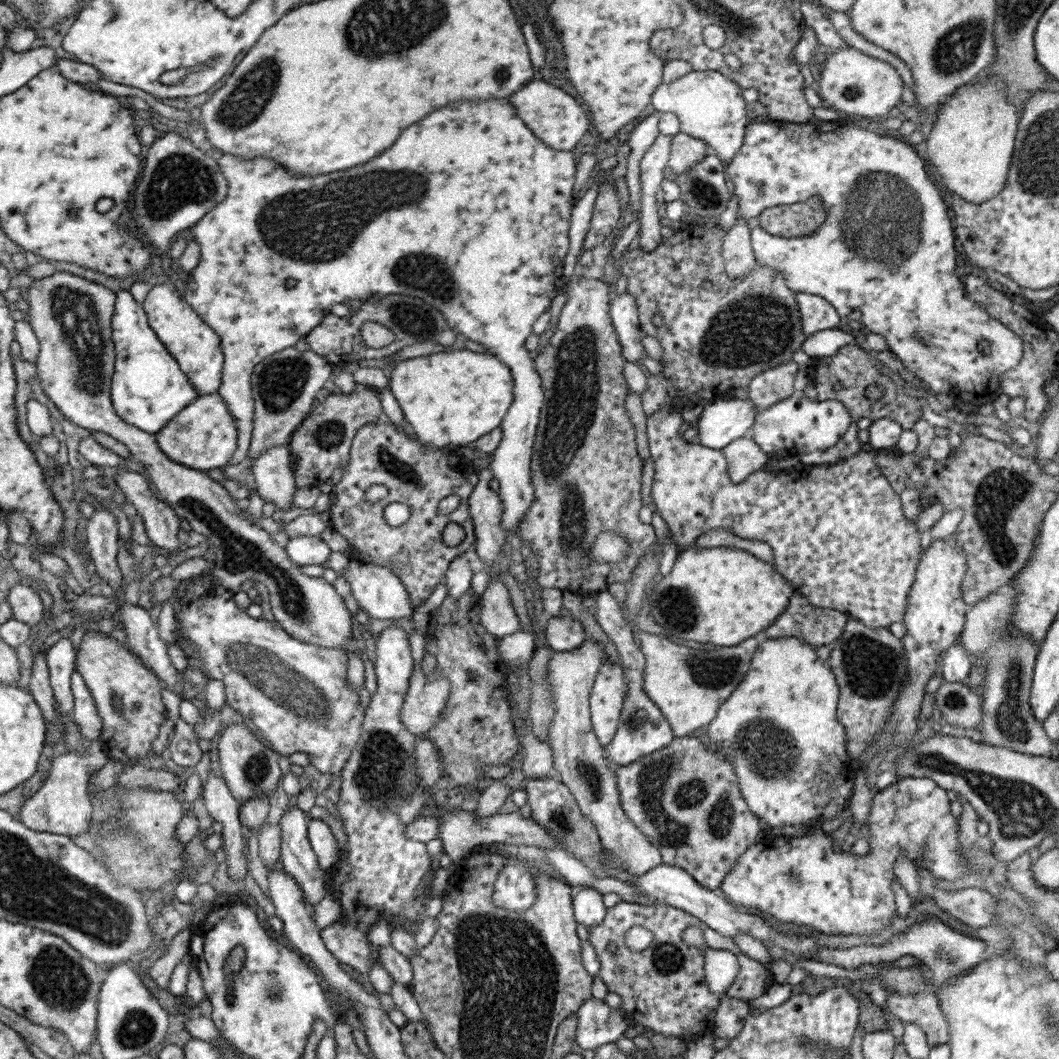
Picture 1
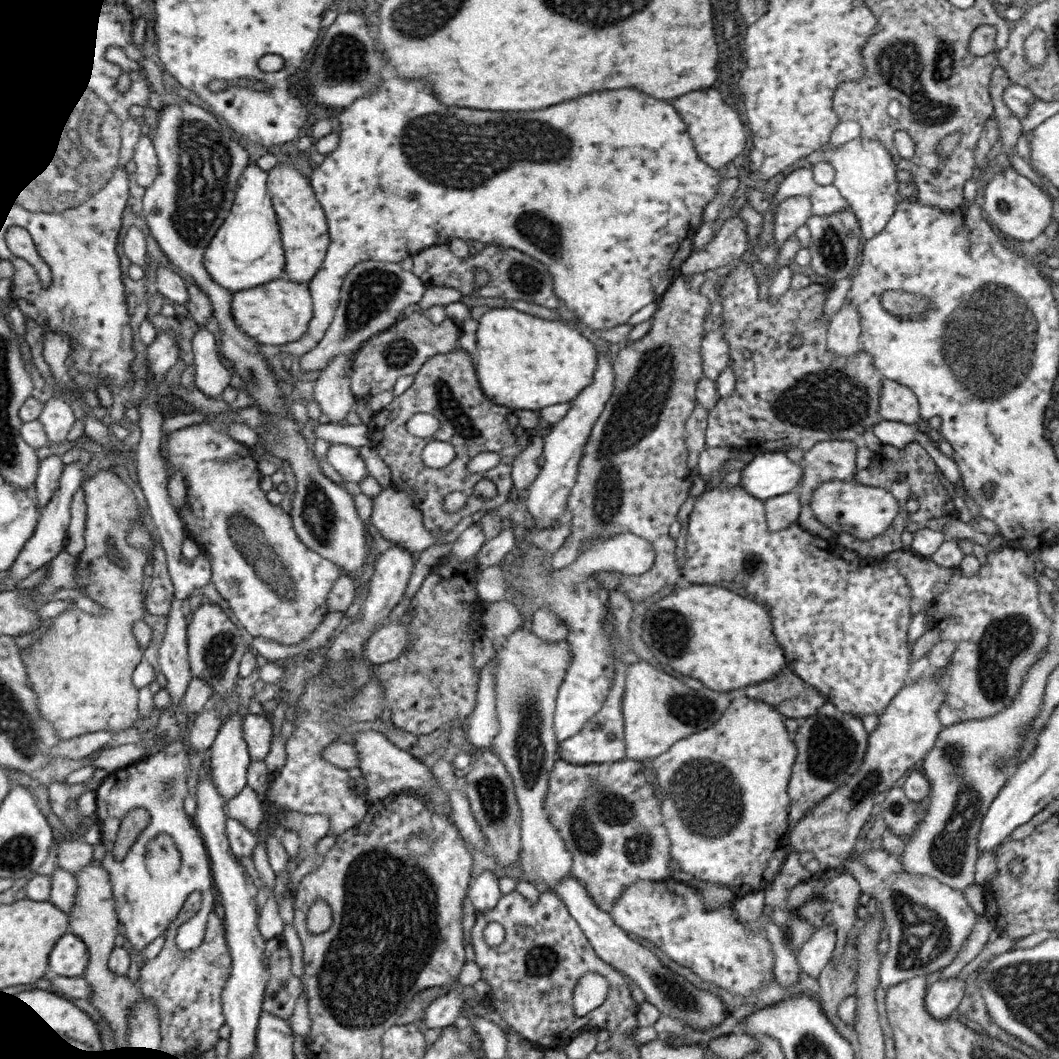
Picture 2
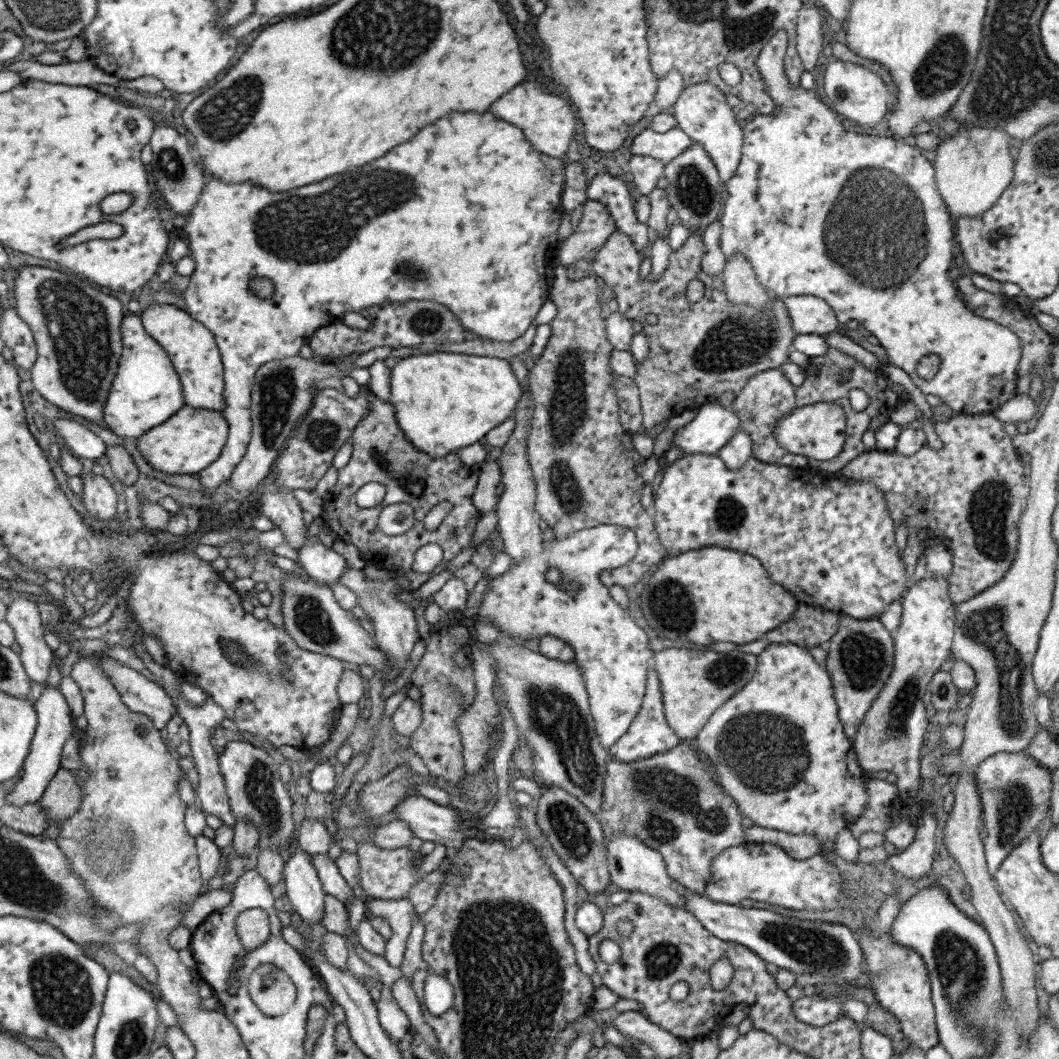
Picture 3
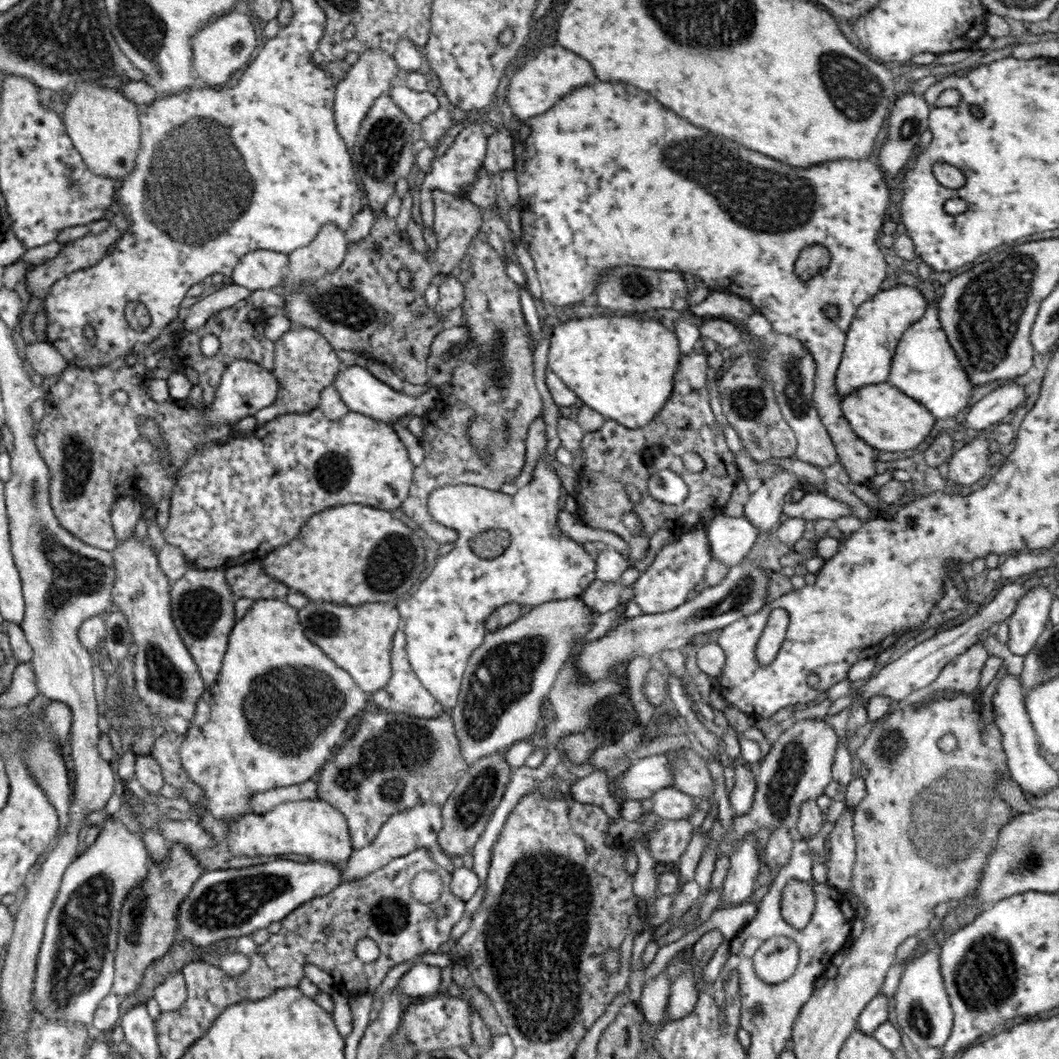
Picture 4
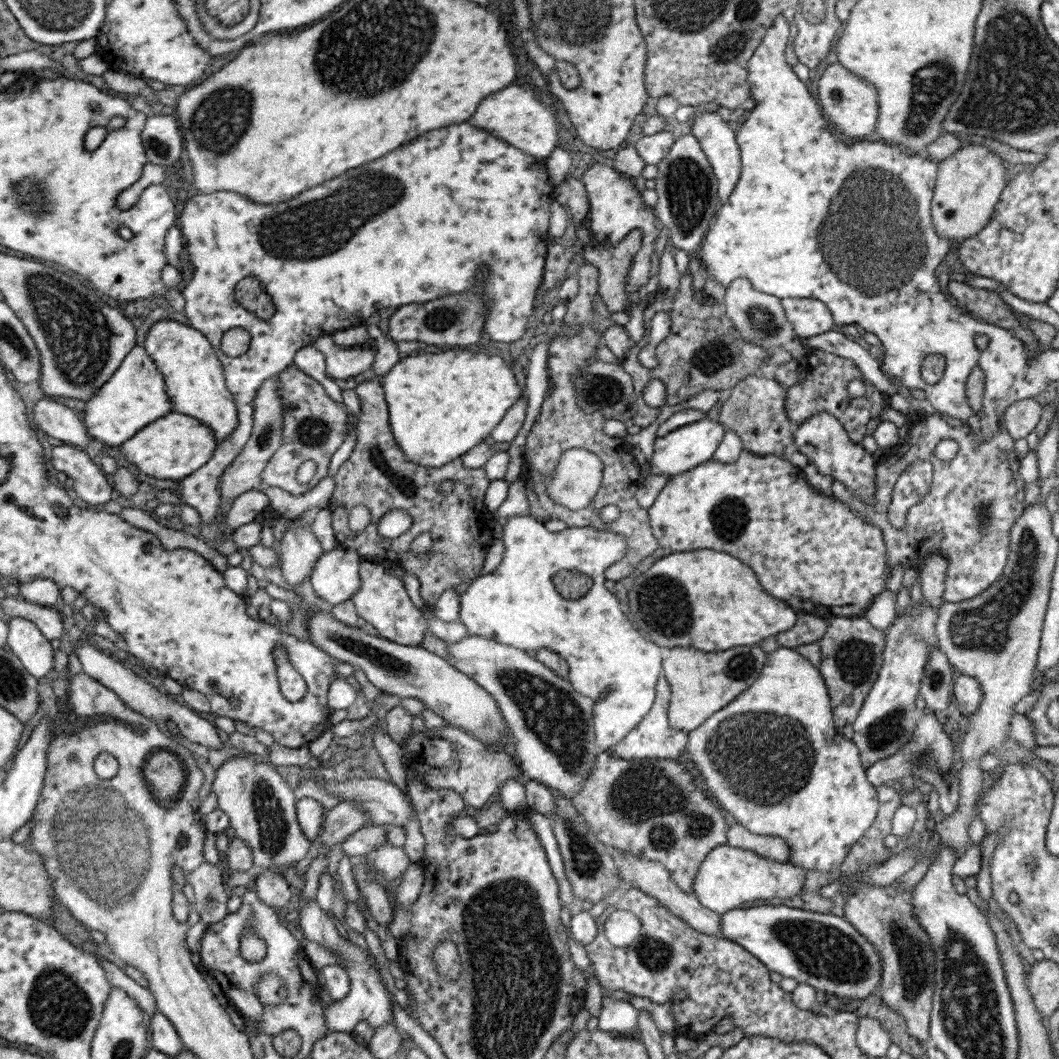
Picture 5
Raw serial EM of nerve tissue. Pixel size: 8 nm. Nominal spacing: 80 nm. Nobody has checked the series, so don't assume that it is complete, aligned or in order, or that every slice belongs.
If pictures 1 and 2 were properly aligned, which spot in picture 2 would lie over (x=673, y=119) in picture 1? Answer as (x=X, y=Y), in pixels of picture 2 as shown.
(x=832, y=172)

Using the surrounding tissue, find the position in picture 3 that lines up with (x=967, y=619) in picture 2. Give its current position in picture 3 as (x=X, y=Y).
(x=951, y=494)

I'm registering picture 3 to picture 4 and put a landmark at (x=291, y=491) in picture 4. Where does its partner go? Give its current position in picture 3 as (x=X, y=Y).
(x=771, y=537)

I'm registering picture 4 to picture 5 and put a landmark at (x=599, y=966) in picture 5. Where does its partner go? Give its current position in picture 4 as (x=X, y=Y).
(x=449, y=925)

